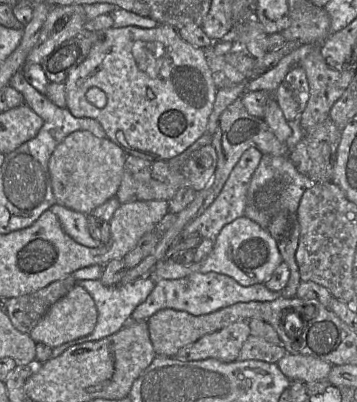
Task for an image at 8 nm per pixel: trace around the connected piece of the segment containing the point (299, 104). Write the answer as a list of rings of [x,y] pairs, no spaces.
[[[300,65],[293,67],[273,96],[286,121],[298,120],[309,99],[309,86],[304,69]]]

